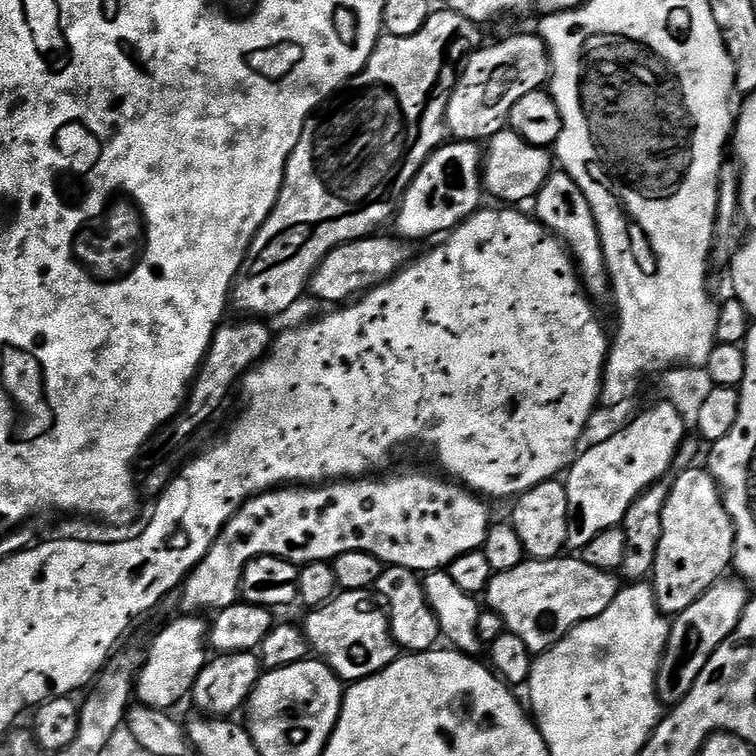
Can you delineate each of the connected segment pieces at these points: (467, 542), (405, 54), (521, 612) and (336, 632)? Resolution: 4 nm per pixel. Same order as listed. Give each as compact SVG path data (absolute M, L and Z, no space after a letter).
M400 472L397 476L383 476L381 475L379 478L353 478L339 482L328 482L323 486L281 486L273 488L270 492L261 492L259 496L253 496L252 499L246 501L232 515L230 522L220 532L220 536L206 554L204 561L184 579L183 585L178 592L178 597L180 596L179 611L184 614L215 614L224 608L234 606L241 599L240 583L244 577L246 566L263 556L277 556L297 566L303 566L313 564L314 562L331 562L337 560L342 554L361 552L362 554L374 554L374 558L378 558L380 563L385 566L409 568L414 573L427 574L447 569L449 564L452 564L458 558L462 558L462 554L470 554L471 552L478 552L483 549L484 539L490 527L490 519L488 520L488 508L484 505L487 503L477 493L469 492L467 488L440 474L432 477L427 476L424 472Z
M436 10L428 17L426 26L422 26L422 30L418 30L418 34L410 34L409 36L381 35L364 69L354 79L348 81L335 96L321 104L313 112L302 130L302 138L298 138L298 146L294 146L294 150L288 159L288 165L284 171L284 185L280 187L278 202L274 206L274 210L266 218L266 222L258 230L256 237L252 239L248 256L244 259L244 264L241 266L238 275L236 275L234 304L237 304L244 311L241 313L247 314L252 318L269 318L268 316L280 316L283 312L290 311L299 302L300 295L306 292L312 275L316 273L317 266L322 262L322 258L326 258L326 254L330 254L330 250L334 250L343 244L360 240L364 236L379 233L383 229L380 227L387 220L389 223L395 217L400 206L400 199L404 196L404 191L410 186L410 182L418 174L418 170L428 161L428 155L445 143L446 106L448 105L450 84L449 81L444 81L444 71L447 70L448 64L457 63L456 65L459 65L461 61L471 56L477 48L481 47L480 32L481 29L477 24L462 18L462 14L454 14L447 10L441 10L441 12Z
M561 554L554 560L525 559L524 563L514 570L493 574L488 583L487 607L492 608L494 614L501 616L505 629L518 634L518 638L522 638L522 642L526 642L526 646L533 654L553 648L567 632L574 630L574 626L578 626L590 618L598 618L598 614L602 614L602 610L606 610L606 606L610 606L610 602L614 602L614 598L622 587L621 581L613 573L598 570L587 564L585 560L581 560L575 555L572 555L573 557L568 555L572 554Z
M341 591L321 608L313 608L302 620L306 638L313 653L327 664L341 681L365 680L390 666L398 655L398 645L387 611L374 599L373 593Z

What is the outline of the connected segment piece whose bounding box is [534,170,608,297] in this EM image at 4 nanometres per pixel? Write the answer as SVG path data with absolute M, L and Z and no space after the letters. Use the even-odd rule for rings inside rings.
M554 170L548 175L542 190L537 194L534 207L536 207L535 219L539 220L557 240L566 245L585 289L593 297L606 292L608 267L604 265L604 251L598 226L594 222L590 202L586 202L586 194L582 194L582 186L578 186L578 182L570 178L570 174L562 170Z

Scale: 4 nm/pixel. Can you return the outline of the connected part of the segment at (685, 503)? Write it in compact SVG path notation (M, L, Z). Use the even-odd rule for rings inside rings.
M688 466L684 473L668 488L666 506L662 510L662 542L658 542L658 554L654 558L650 583L656 595L656 605L669 618L675 616L686 606L694 606L710 586L722 579L724 572L733 567L732 553L736 550L736 527L732 524L730 514L726 510L720 488L716 479L707 467Z

